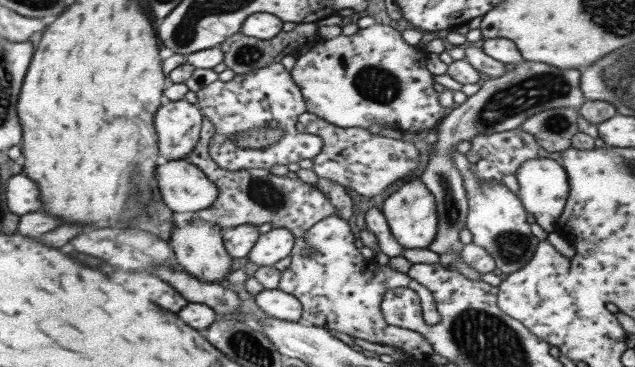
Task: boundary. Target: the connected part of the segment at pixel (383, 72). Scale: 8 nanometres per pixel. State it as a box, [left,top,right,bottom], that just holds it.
[289,20,446,134]

